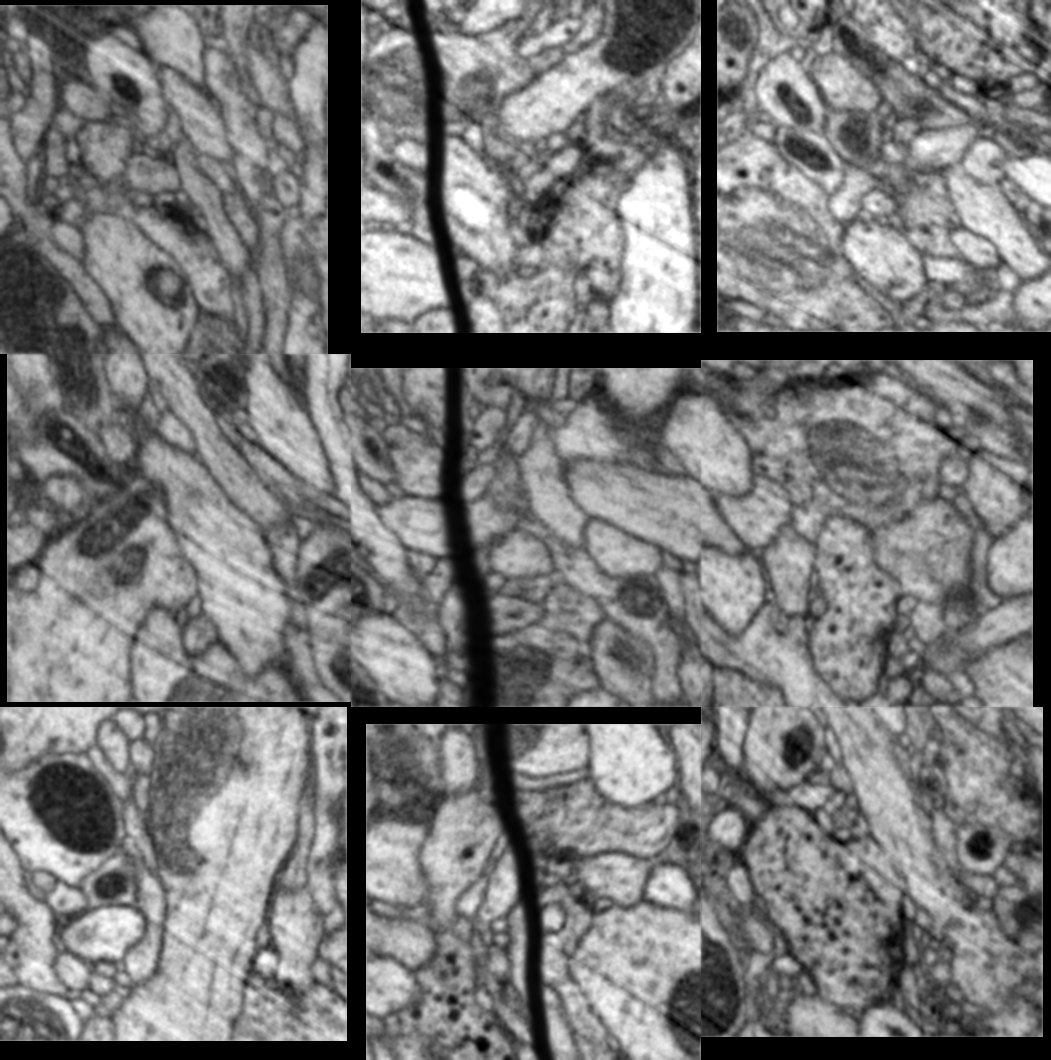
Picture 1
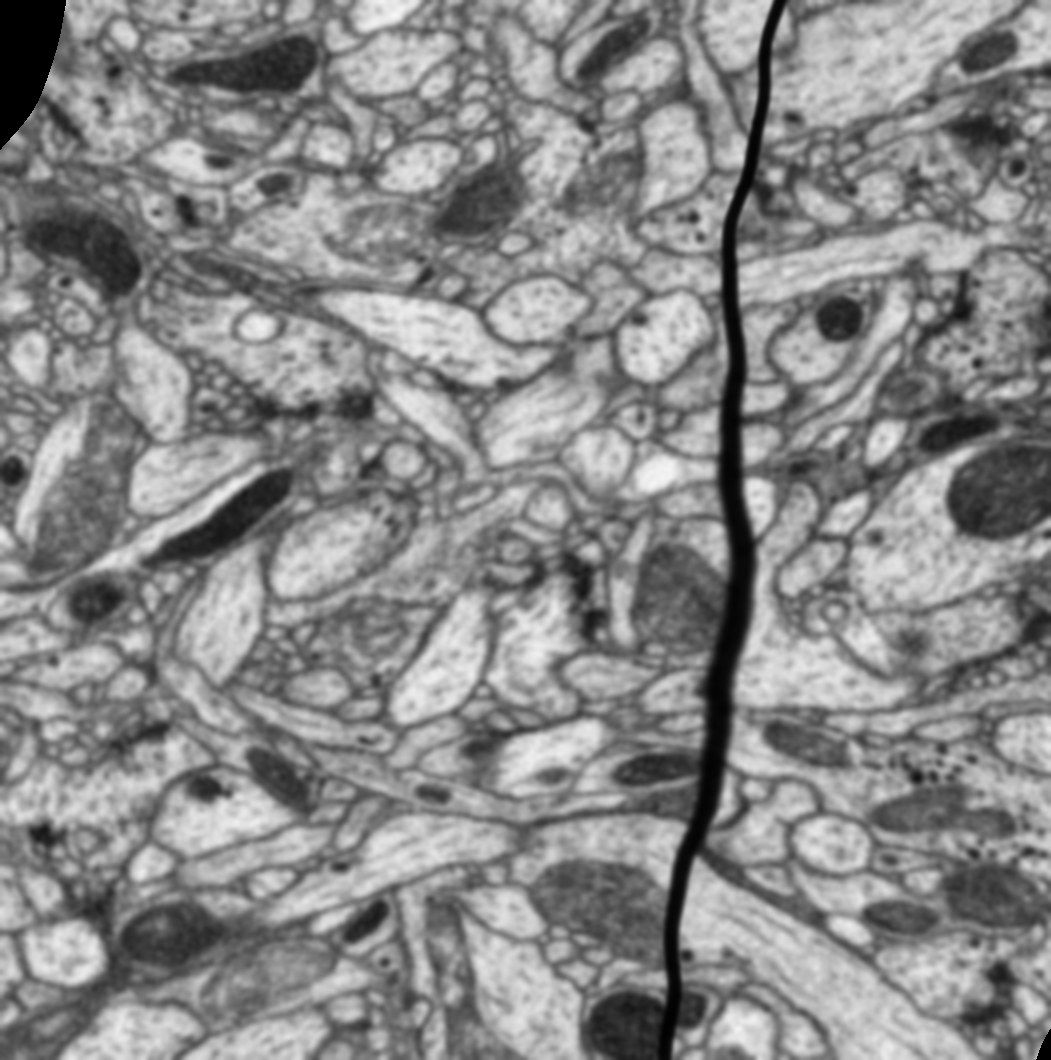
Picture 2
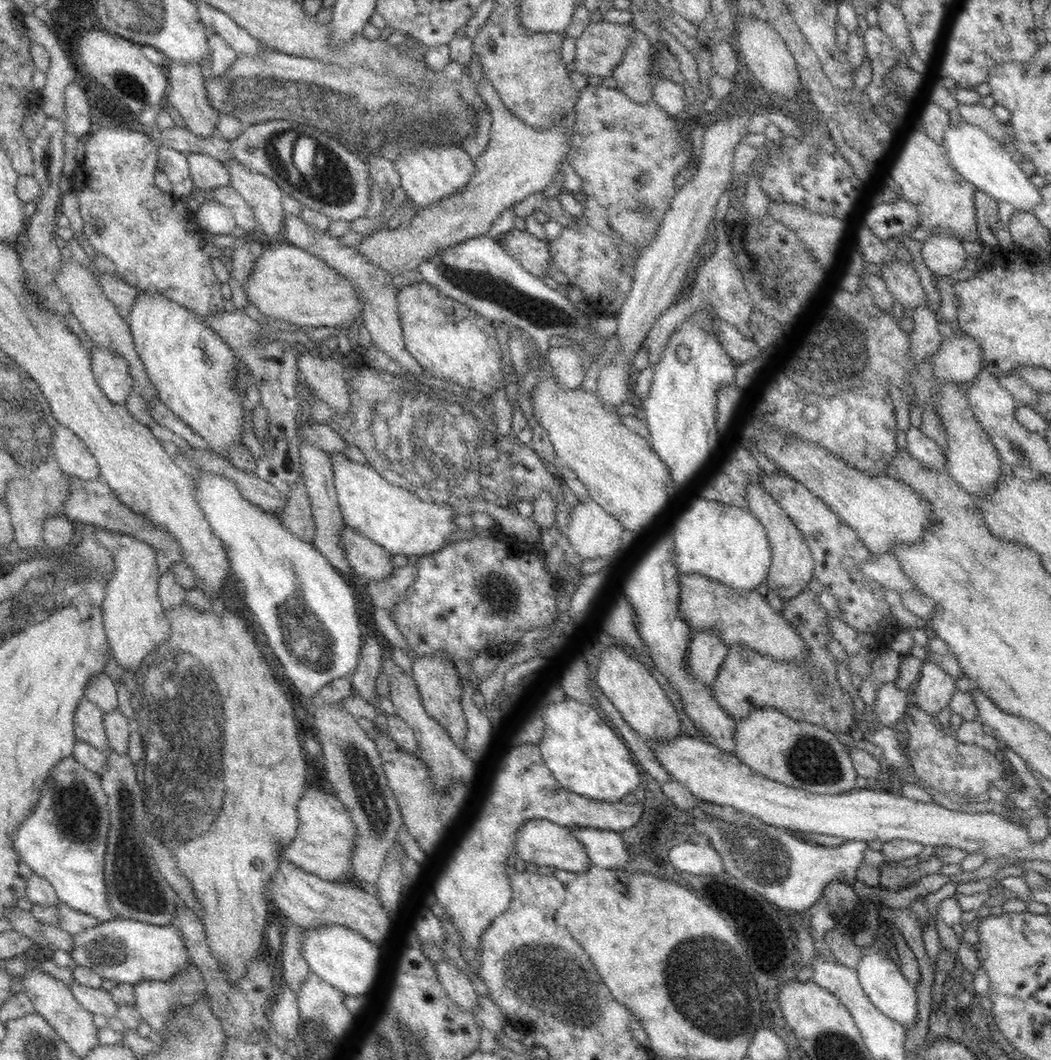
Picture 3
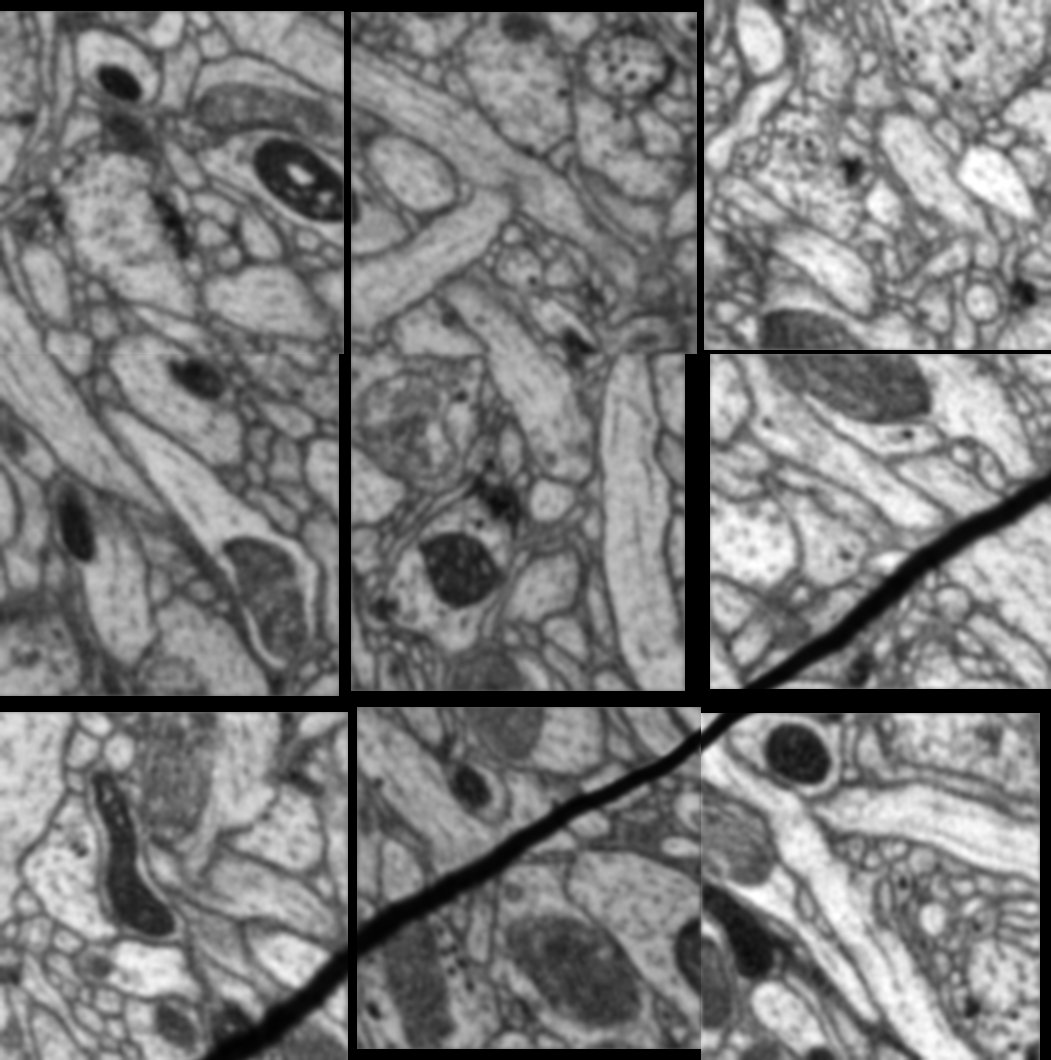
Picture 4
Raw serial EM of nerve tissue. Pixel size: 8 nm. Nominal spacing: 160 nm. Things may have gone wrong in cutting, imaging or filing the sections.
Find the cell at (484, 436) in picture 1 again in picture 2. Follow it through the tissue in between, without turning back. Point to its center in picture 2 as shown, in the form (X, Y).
(398, 457)

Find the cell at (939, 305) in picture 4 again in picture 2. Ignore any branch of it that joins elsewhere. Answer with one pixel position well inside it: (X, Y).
(473, 115)

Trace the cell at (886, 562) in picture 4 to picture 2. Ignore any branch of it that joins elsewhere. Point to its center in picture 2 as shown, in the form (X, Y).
(732, 146)

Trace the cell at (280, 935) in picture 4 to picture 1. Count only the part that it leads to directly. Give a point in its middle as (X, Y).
(378, 985)

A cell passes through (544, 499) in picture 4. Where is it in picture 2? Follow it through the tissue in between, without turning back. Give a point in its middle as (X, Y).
(547, 504)

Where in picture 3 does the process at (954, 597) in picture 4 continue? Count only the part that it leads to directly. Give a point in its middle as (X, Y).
(936, 688)

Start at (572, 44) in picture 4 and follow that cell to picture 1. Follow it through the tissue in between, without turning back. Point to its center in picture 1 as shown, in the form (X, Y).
(501, 3)

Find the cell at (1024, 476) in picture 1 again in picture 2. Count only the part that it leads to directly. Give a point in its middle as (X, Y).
(648, 67)

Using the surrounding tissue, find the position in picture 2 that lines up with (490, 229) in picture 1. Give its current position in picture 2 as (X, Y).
(255, 437)

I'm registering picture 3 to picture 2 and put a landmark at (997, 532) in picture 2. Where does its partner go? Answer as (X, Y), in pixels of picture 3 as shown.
(677, 1005)

